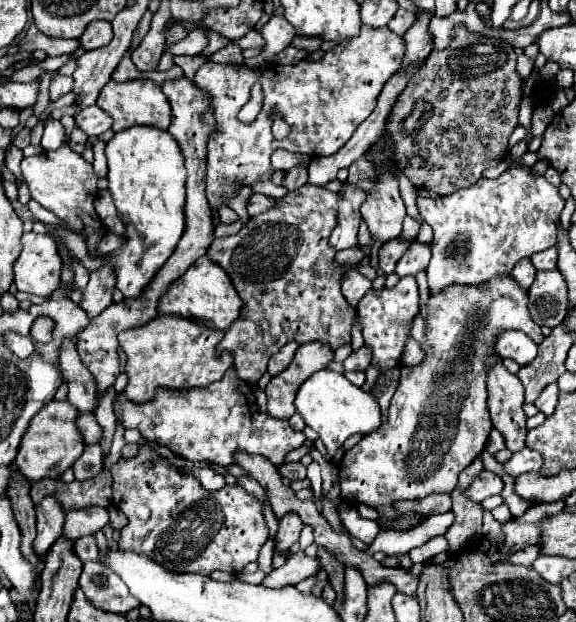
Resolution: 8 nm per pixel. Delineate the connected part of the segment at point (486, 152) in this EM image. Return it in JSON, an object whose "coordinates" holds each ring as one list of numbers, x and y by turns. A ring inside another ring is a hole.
{"coordinates":[[457,27,451,45,443,51,435,51,411,79,393,105,385,131,389,145,393,145,397,169,401,169,417,189,427,189,437,195,451,195,457,189,473,185,487,167,505,159,507,139,517,127,521,99,521,81,515,71,515,61,517,55,507,41,481,37]]}

